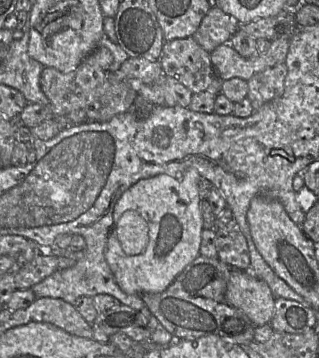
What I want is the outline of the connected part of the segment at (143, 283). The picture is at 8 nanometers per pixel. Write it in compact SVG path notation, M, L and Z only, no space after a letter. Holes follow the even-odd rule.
M195 168L187 169L181 177L158 174L140 179L117 201L113 211L113 228L106 242L105 257L117 285L126 294L163 292L200 255L204 229L200 209L200 179L201 175ZM127 210L137 211L149 227L147 247L138 255L127 255L117 238L116 223Z

